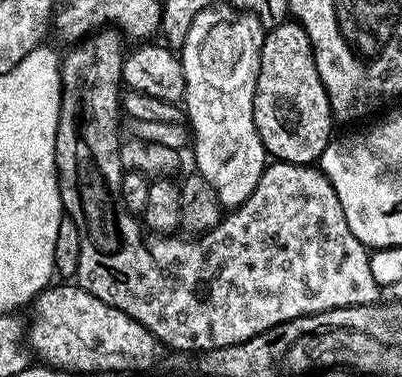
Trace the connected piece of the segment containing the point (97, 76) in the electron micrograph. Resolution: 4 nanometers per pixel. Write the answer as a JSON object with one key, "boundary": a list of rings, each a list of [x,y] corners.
{"boundary":[[[108,26],[98,29],[90,36],[78,41],[61,60],[59,73],[63,83],[63,97],[59,107],[59,121],[57,122],[57,138],[55,139],[55,169],[59,175],[59,193],[63,203],[63,211],[66,219],[72,220],[81,234],[81,262],[79,263],[79,275],[77,283],[79,287],[89,290],[101,302],[109,306],[117,306],[129,318],[141,322],[145,330],[149,330],[158,338],[159,343],[168,349],[176,348],[182,354],[194,354],[196,352],[208,352],[214,348],[224,348],[245,342],[281,322],[296,320],[302,316],[312,316],[318,312],[328,312],[334,308],[352,308],[362,304],[375,304],[381,295],[379,284],[373,278],[371,269],[371,252],[367,245],[355,237],[353,230],[349,230],[349,222],[345,222],[345,210],[341,210],[341,202],[337,202],[337,194],[320,172],[318,167],[309,164],[285,164],[282,162],[268,163],[263,169],[261,178],[249,198],[240,208],[230,209],[220,219],[217,226],[213,226],[207,232],[188,238],[183,234],[152,234],[141,223],[140,217],[130,212],[121,198],[121,178],[124,174],[123,163],[119,157],[121,143],[121,81],[123,79],[123,57],[125,55],[125,37],[118,28]]]}

